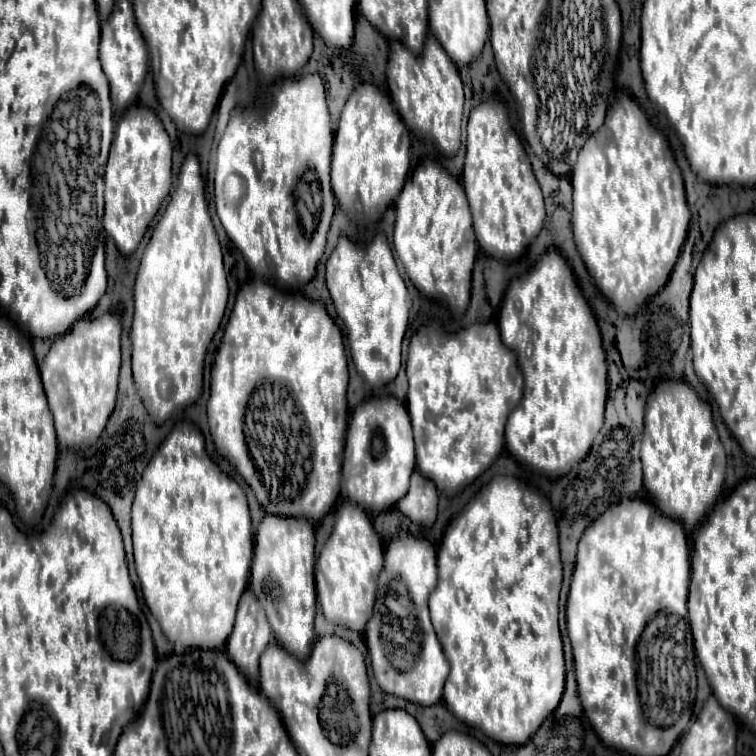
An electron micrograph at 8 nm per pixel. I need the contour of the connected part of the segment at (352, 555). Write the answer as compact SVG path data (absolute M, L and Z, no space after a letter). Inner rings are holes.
M343 501L335 511L335 525L325 541L319 559L315 563L315 583L317 583L317 599L331 623L345 625L357 633L363 633L367 619L371 617L377 577L383 569L383 539L373 529L367 513L351 503Z

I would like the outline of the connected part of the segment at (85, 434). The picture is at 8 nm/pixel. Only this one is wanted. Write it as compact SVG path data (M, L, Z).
M109 313L97 319L81 317L69 333L59 335L43 365L41 381L49 399L49 409L55 417L57 441L61 447L81 449L89 447L103 433L107 419L115 407L119 365L121 365L121 317Z

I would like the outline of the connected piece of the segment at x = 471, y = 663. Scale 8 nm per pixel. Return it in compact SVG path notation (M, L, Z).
M493 479L485 489L481 489L465 509L447 525L445 535L441 539L441 547L437 553L437 587L429 597L431 621L435 633L443 645L443 651L449 659L451 673L445 681L443 699L447 709L459 719L473 727L479 727L487 737L505 743L505 745L523 745L537 731L539 723L559 705L559 699L565 689L565 657L563 657L563 641L559 633L559 593L561 593L561 557L559 557L559 531L555 523L555 515L549 499L539 491L529 491L525 483L519 479Z

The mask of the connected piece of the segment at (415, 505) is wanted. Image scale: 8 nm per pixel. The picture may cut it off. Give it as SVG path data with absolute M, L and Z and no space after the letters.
M417 469L411 475L411 485L407 495L397 503L399 511L405 513L413 523L433 525L437 517L437 489L425 479Z

